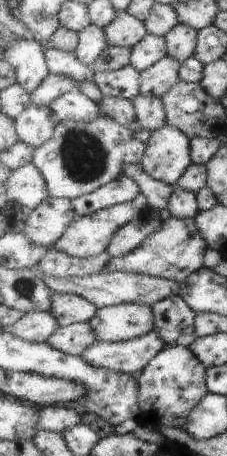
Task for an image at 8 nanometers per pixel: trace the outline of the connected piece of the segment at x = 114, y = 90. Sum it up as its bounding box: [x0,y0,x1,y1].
[95,64,143,101]

